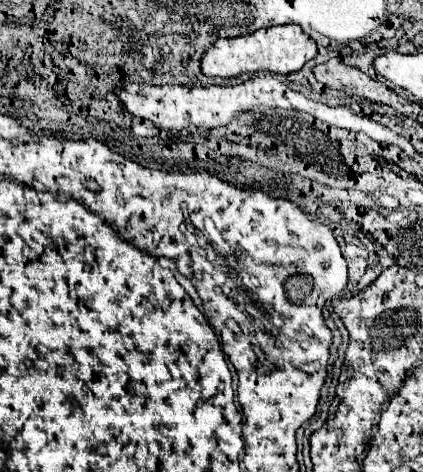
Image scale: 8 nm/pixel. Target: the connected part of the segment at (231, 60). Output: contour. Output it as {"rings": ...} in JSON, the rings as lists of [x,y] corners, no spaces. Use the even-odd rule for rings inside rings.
{"rings":[[[297,24],[269,26],[269,28],[261,28],[247,36],[223,38],[211,44],[201,58],[201,72],[205,76],[219,76],[219,78],[255,74],[255,72],[291,74],[291,72],[301,70],[301,66],[315,56],[317,56],[315,42]]]}

